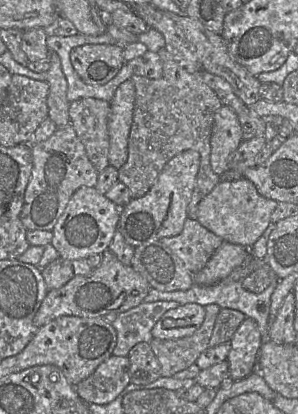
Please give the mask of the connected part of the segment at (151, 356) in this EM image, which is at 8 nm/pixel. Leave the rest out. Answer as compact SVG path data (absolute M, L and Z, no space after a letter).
M139 342L129 351L130 383L148 384L161 376L161 368L150 343Z

